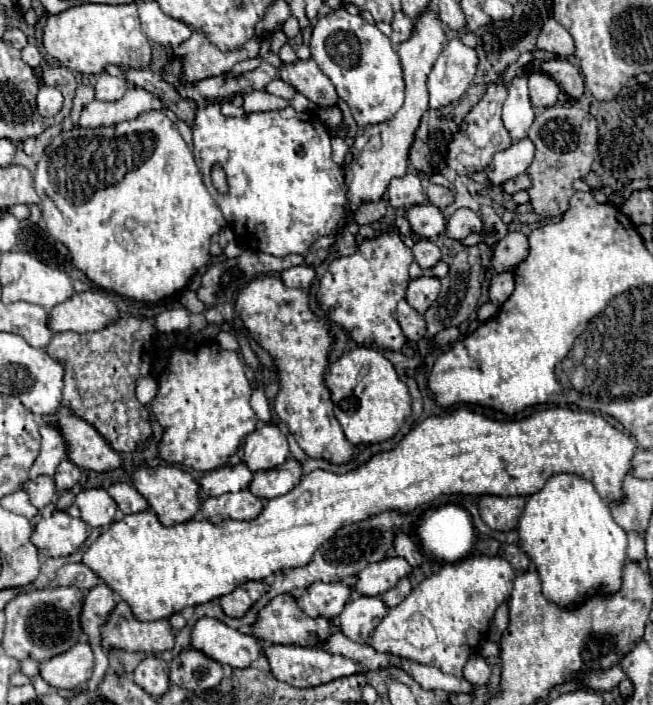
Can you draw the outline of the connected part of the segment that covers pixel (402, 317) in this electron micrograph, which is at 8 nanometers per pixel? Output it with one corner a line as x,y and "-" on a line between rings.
405,299
397,305
397,321
407,339
419,341
425,337
425,319

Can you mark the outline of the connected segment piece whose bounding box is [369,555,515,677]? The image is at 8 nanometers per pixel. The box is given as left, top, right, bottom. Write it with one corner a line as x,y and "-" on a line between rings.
469,555
461,563
447,563
441,567
439,573
423,579
397,607
389,609
389,613
371,633
369,645
375,647
377,651
389,651
393,655
437,667
447,675
463,677
463,667
469,655
483,643
497,607
511,597
513,579
515,579
513,567
509,567
509,561
501,559
499,555
495,557

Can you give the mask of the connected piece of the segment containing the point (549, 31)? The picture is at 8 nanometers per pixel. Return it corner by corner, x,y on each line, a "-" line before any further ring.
547,19
547,23
539,33
537,49
555,53
559,57
571,57
575,51
575,45
573,45
573,37
565,27
561,27
555,19

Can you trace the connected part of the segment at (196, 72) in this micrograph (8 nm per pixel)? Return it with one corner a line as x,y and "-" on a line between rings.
193,33
185,43
181,43
173,55
181,57
183,69
183,83
191,85
201,79
217,77
227,73
235,63
251,59
259,53
259,39
251,39
237,51
221,53
215,45
207,41
205,35

